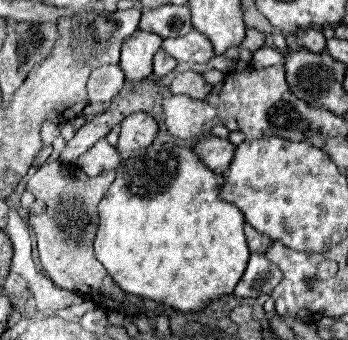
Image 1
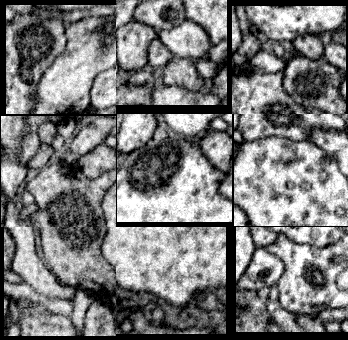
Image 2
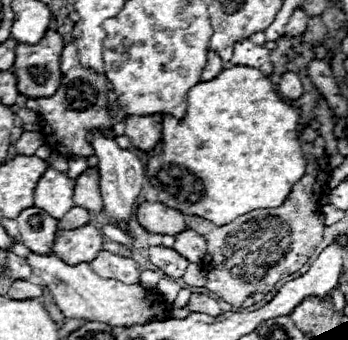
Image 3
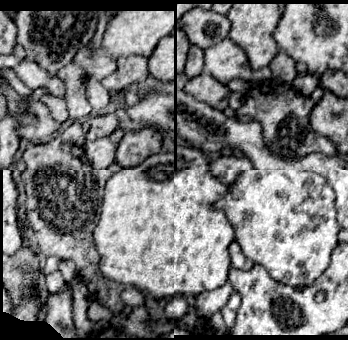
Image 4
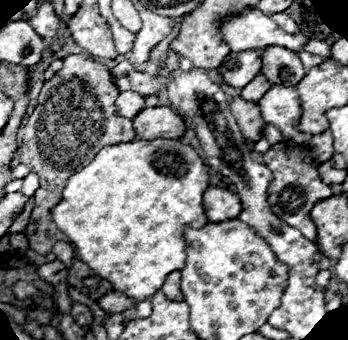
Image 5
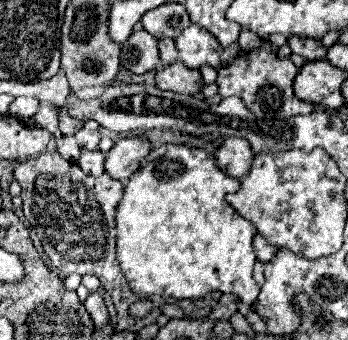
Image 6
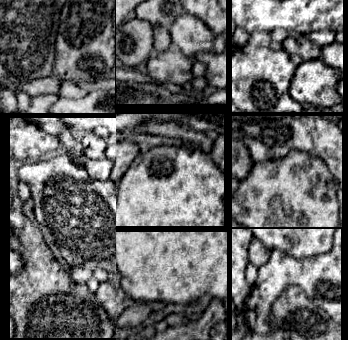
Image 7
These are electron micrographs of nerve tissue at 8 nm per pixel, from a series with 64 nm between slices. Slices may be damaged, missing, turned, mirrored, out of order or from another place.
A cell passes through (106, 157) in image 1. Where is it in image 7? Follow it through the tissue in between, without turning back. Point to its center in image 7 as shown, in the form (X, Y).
(101, 170)

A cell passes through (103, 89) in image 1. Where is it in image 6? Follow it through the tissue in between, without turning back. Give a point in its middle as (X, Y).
(88, 57)

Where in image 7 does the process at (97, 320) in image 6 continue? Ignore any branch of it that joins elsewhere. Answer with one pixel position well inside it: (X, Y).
(107, 295)

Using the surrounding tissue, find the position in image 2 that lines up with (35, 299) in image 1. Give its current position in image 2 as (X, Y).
(38, 294)

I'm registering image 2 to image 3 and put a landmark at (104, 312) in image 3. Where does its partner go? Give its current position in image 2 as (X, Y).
(71, 60)

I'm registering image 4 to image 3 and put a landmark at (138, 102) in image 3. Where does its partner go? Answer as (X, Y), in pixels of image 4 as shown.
(250, 173)

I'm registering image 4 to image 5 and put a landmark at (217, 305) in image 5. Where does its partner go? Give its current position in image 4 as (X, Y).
(287, 249)

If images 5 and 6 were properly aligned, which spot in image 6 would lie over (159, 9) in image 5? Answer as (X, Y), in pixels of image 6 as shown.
(42, 77)

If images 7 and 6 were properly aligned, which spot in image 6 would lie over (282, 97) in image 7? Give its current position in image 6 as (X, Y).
(287, 99)

